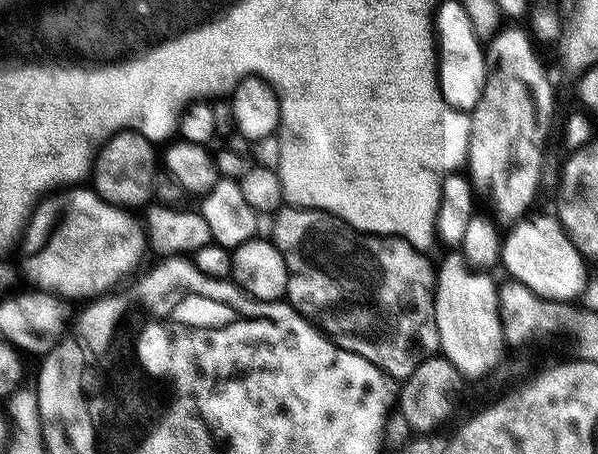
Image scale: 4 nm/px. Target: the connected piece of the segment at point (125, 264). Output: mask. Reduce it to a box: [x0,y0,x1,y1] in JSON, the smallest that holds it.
[26,189,148,300]

